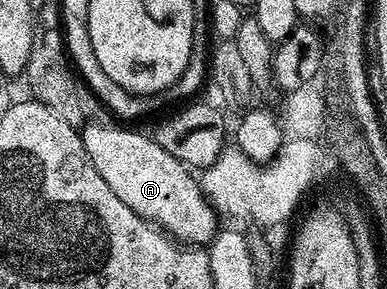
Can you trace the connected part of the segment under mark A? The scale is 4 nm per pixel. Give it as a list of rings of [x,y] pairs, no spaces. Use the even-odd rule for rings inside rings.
[[[86,123],[80,129],[81,141],[87,150],[87,158],[95,162],[95,170],[99,170],[103,182],[111,186],[113,193],[122,202],[127,202],[135,214],[156,222],[182,245],[212,245],[219,231],[219,216],[201,191],[198,177],[180,160],[167,154],[163,146],[156,144],[152,135],[132,132],[129,126],[104,128],[93,123]]]

